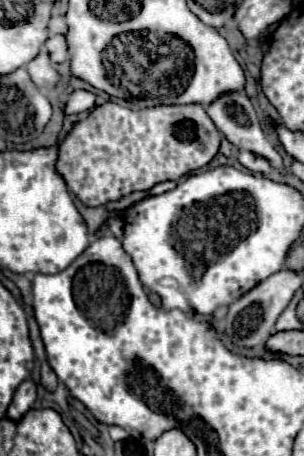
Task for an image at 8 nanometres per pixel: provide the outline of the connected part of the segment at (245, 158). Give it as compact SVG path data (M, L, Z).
M242 151L242 153L238 155L238 161L240 161L248 171L252 171L252 173L270 173L270 171L272 171L272 165L270 165L264 157L258 157L258 155L250 153L250 151Z

